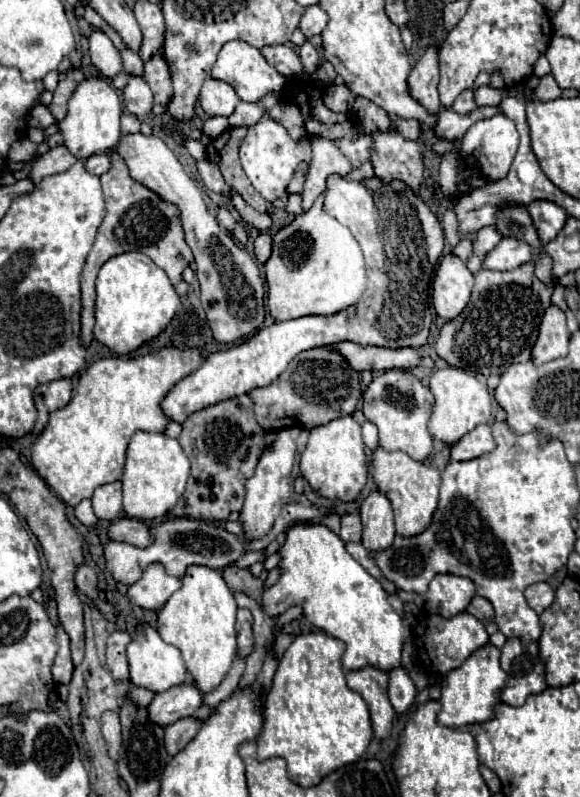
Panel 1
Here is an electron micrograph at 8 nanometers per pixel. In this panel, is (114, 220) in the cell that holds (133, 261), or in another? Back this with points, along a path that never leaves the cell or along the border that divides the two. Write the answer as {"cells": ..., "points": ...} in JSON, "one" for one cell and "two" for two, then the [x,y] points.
{"cells":"two","points":[[96,301],[96,280],[101,267],[111,257],[129,251],[139,251],[139,253],[150,257],[161,269],[165,270],[169,281],[175,286]]}

